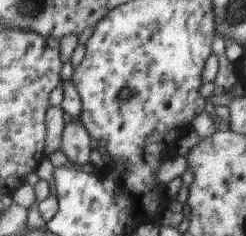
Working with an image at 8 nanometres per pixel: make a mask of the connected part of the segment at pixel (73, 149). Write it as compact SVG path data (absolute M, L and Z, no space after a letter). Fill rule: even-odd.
M76 121L65 123L59 149L70 163L80 165L80 167L91 163L90 152L93 149L90 143L92 143L92 138L84 125Z

